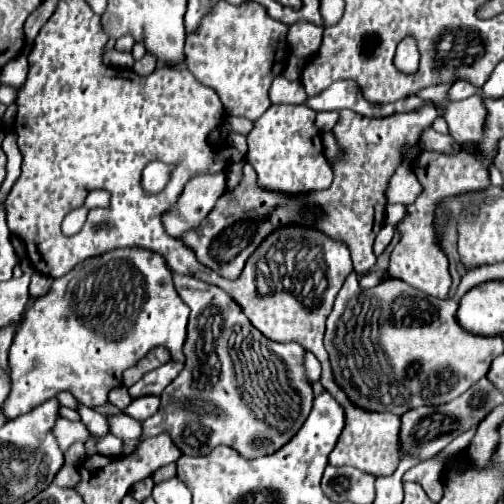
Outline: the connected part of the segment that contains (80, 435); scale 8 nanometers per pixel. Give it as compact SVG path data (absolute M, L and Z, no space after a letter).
M61 416L55 422L55 436L59 440L59 446L65 452L73 442L85 442L87 440L87 430L83 428L81 422L69 422L67 418Z

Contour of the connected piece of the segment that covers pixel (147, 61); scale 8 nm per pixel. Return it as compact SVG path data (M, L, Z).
M147 52L147 54L145 54L141 60L137 60L135 66L133 66L133 70L135 70L137 74L141 74L141 76L151 74L155 68L157 68L157 58L155 58L155 54L151 54L151 52Z

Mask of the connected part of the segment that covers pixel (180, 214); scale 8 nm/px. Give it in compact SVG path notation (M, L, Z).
M225 170L219 174L203 174L191 178L183 192L179 194L179 200L173 208L163 212L163 226L166 232L175 238L189 229L195 228L203 216L215 206L215 202L223 196L227 188Z

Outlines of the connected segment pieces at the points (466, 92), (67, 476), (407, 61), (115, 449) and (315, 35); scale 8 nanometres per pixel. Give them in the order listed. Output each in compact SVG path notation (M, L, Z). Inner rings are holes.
M457 80L457 82L453 84L449 96L451 96L451 100L463 100L463 98L469 98L469 96L473 96L473 94L479 94L479 90L481 90L481 88L473 86L473 84L467 82L467 80Z
M64 465L55 476L53 483L60 487L74 487L81 480L75 466Z
M407 36L399 42L397 54L395 54L395 66L407 74L411 74L419 68L419 48L417 48L415 38Z
M107 434L103 440L99 440L99 454L103 456L109 456L109 458L115 458L121 454L121 440L113 434Z
M295 22L293 26L289 26L287 42L297 58L307 58L321 44L321 28L311 22Z

